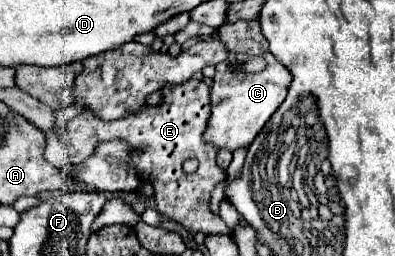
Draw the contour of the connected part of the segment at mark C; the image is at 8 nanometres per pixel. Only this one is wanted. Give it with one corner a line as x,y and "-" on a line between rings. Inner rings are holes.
239,20
235,24
223,24
219,28
219,34
229,48
229,56
227,60
215,66
215,78
211,88
211,116
203,138
209,146
217,150
235,152
239,148
249,148
249,144
267,124
271,114
285,100
291,82
291,72
267,50
267,40
261,34
257,20
-
253,56
263,56
267,60
267,68
259,72
247,72
245,66

